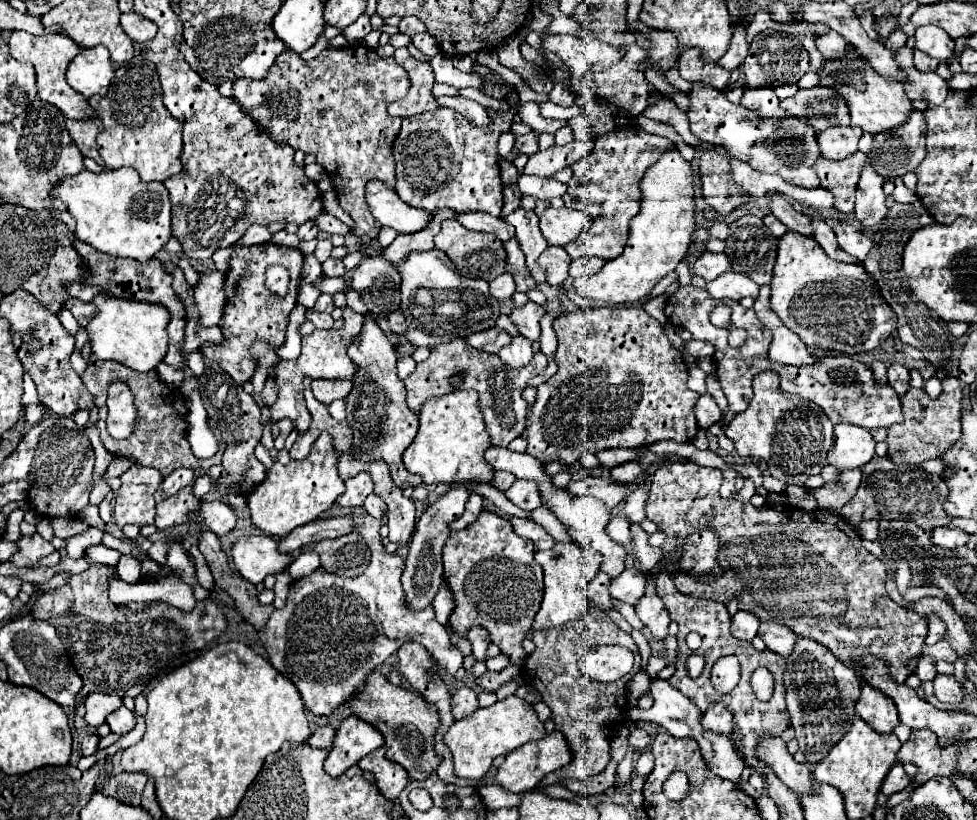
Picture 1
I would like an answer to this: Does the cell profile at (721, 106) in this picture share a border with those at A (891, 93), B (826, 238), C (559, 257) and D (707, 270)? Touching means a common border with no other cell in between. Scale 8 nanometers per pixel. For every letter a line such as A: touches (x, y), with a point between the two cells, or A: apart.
A: apart
B: apart
C: apart
D: apart

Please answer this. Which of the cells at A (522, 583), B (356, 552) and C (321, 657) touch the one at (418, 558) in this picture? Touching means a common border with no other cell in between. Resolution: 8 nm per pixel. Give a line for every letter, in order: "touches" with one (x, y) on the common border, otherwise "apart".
A: touches (441, 556)
B: apart
C: touches (404, 593)

